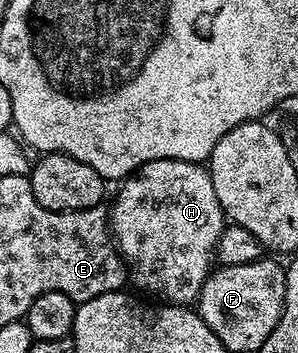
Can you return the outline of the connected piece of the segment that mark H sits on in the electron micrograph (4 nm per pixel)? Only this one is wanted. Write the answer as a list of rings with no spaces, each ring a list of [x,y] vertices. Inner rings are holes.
[[[167,158],[166,160],[154,160],[153,162],[146,163],[145,166],[141,166],[140,169],[123,179],[119,183],[119,186],[120,191],[117,192],[112,206],[110,205],[110,229],[116,243],[116,248],[120,251],[120,256],[124,260],[131,285],[134,284],[138,289],[145,290],[148,294],[153,294],[156,297],[153,299],[159,300],[161,303],[173,306],[192,306],[199,299],[202,284],[208,279],[208,275],[214,269],[216,245],[226,225],[224,209],[218,204],[218,196],[214,193],[214,180],[211,174],[208,173],[201,163],[183,162],[182,160]]]

